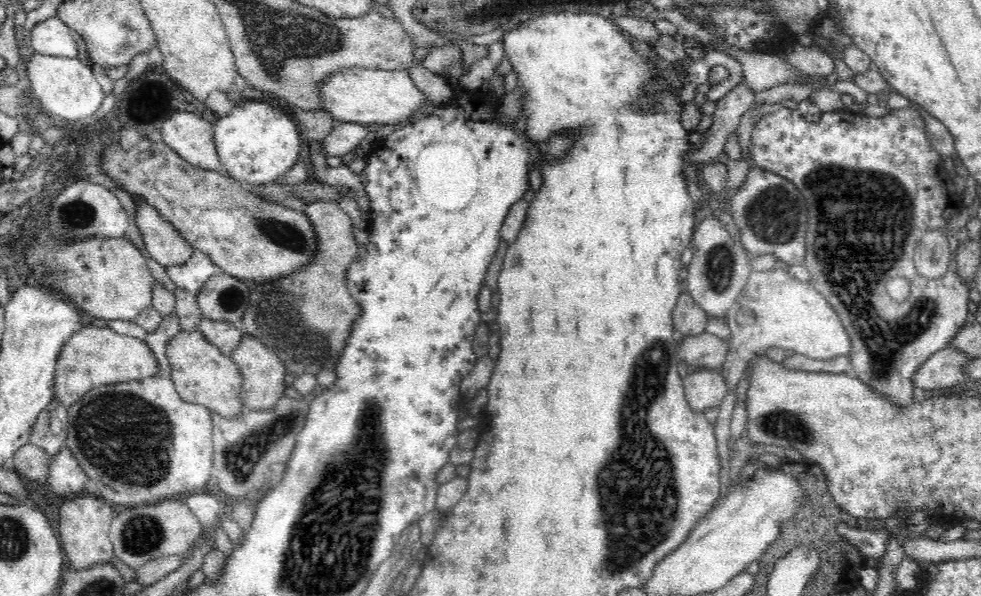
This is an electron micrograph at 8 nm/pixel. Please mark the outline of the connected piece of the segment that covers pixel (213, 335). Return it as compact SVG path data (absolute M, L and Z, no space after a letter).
M200 320L199 329L210 344L217 346L220 352L227 357L236 350L242 338L242 331L239 324L226 322L225 320Z

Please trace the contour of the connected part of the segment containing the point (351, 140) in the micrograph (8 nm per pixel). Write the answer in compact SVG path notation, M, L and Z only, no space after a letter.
M335 121L334 130L320 140L324 156L344 156L354 152L368 134L368 126L360 123Z

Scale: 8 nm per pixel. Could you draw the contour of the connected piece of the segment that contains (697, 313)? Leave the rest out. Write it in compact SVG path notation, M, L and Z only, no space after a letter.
M682 292L673 310L673 326L683 335L699 335L705 332L706 311L702 310L688 292Z

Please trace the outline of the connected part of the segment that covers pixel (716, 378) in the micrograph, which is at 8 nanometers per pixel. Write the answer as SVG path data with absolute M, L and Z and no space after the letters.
M698 369L683 379L688 405L694 413L704 413L706 409L720 407L727 395L728 387L722 372L713 369Z

